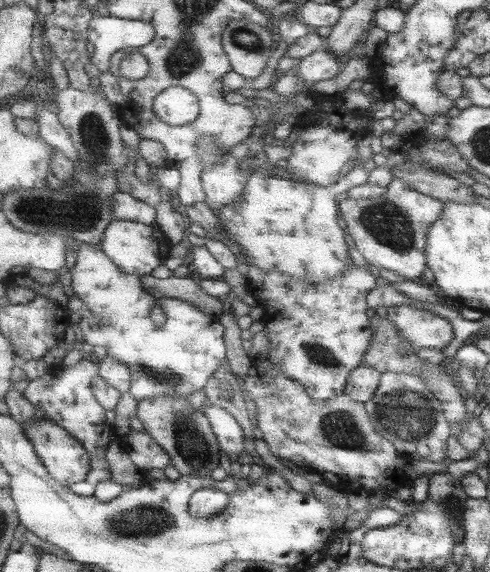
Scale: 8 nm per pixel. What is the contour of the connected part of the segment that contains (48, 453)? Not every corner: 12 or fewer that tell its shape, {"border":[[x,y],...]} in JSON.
{"border":[[49,420],[25,426],[49,474],[87,480],[89,450]]}

